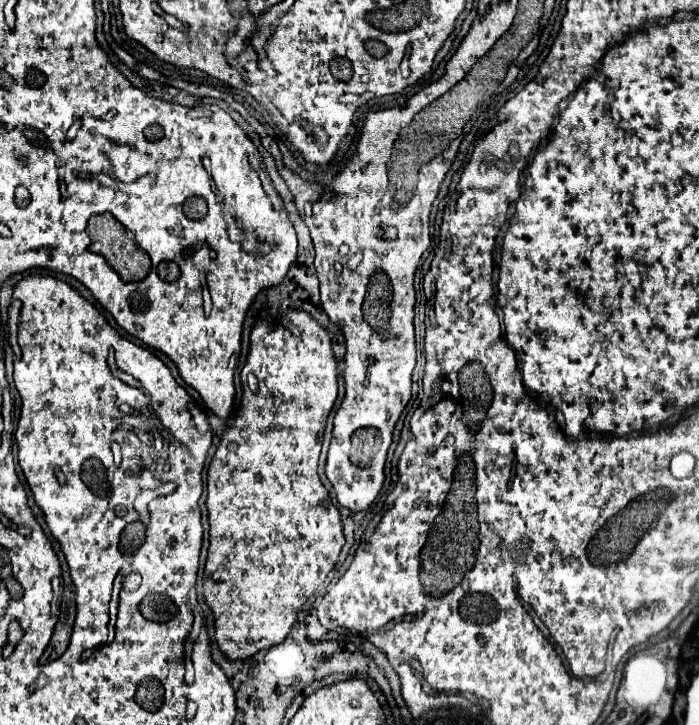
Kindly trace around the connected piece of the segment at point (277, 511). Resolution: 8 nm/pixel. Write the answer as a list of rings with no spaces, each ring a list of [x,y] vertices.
[[[298,310],[288,314],[286,328],[282,324],[272,326],[268,322],[256,324],[250,334],[248,360],[246,360],[246,366],[242,368],[242,386],[244,386],[244,396],[242,396],[242,406],[238,410],[238,416],[234,418],[232,426],[224,432],[222,442],[218,444],[216,456],[212,458],[212,464],[208,470],[208,500],[206,500],[208,514],[210,514],[210,548],[208,548],[206,572],[204,572],[204,598],[216,618],[216,622],[214,622],[216,642],[218,642],[220,650],[232,660],[250,658],[258,650],[280,644],[286,638],[292,624],[296,622],[298,610],[316,592],[316,588],[326,580],[328,572],[335,567],[342,546],[345,544],[340,512],[336,506],[332,506],[328,490],[322,486],[322,482],[316,474],[326,420],[338,396],[337,363],[335,355],[332,354],[332,348],[330,348],[328,332],[322,330],[310,314],[298,312]]]

